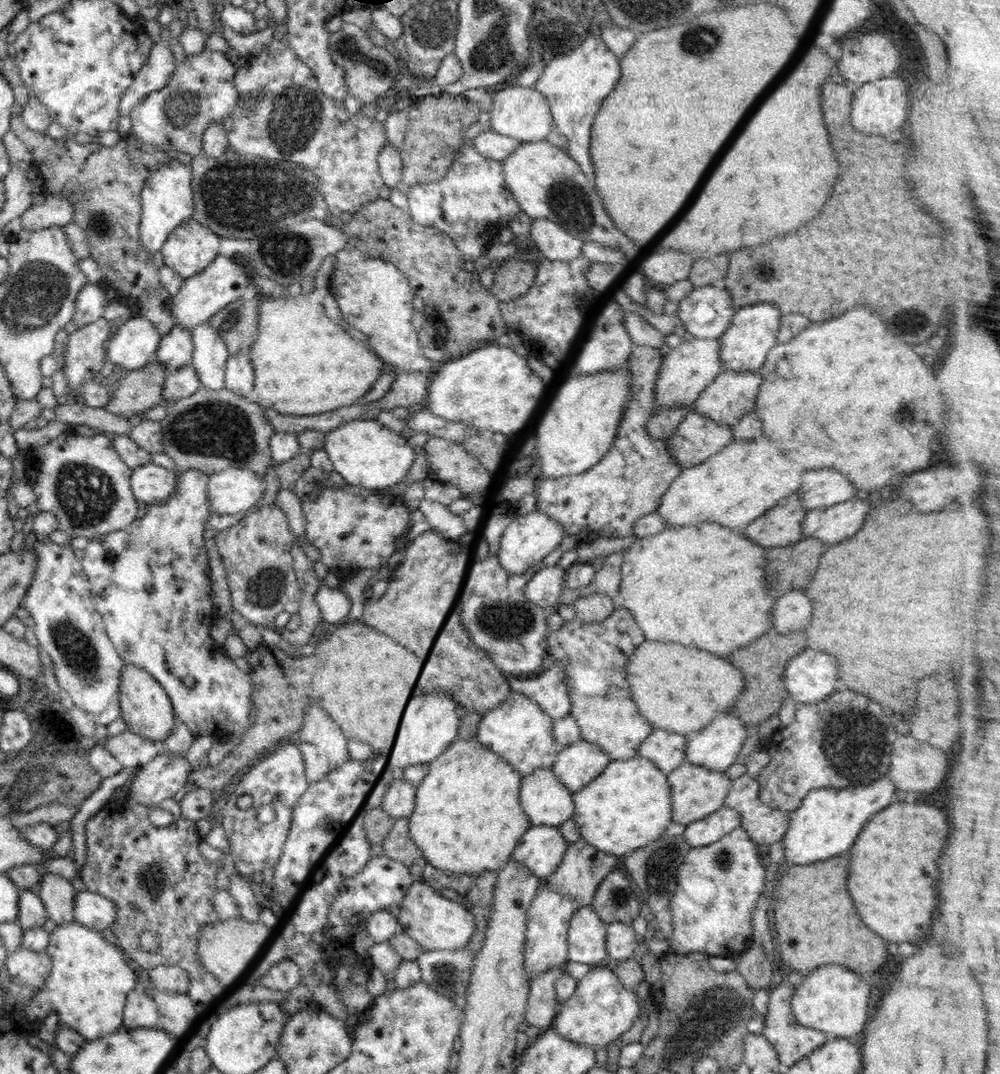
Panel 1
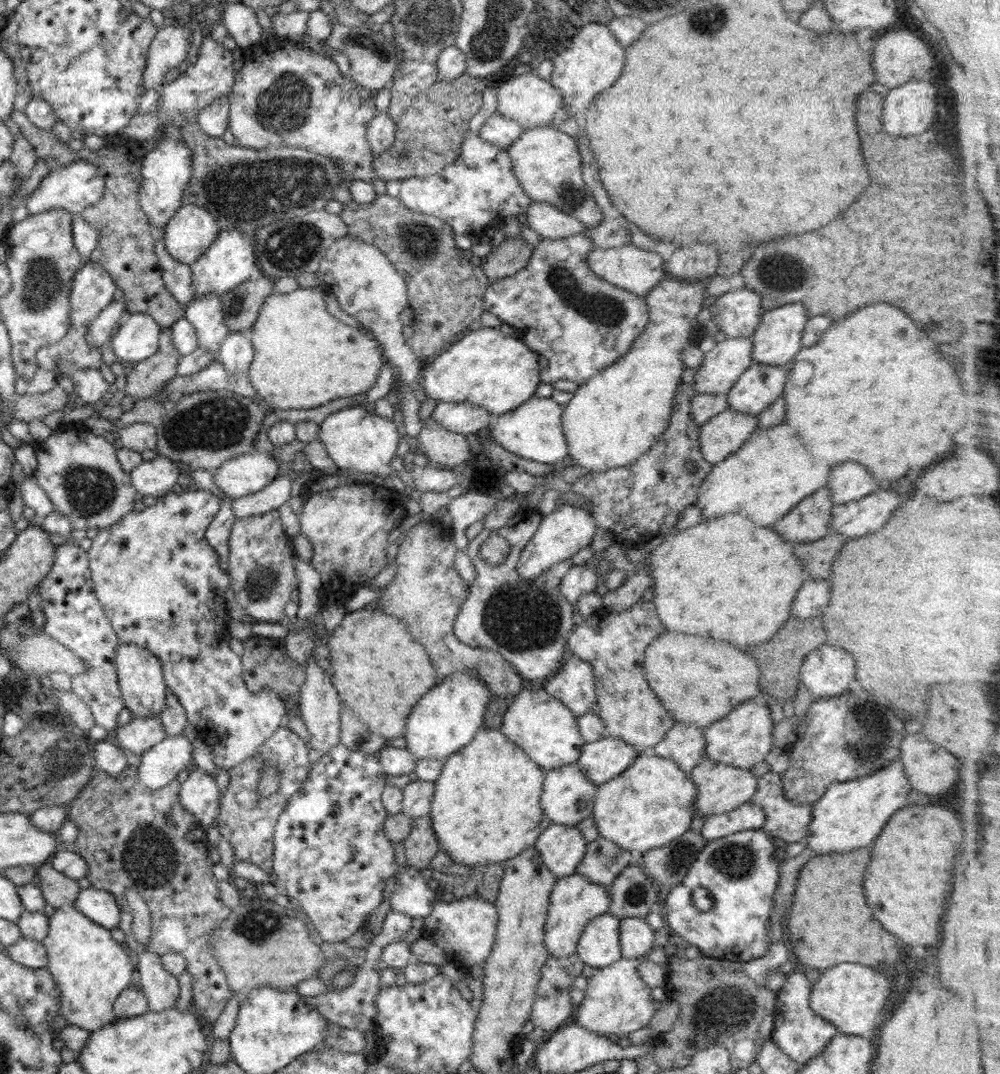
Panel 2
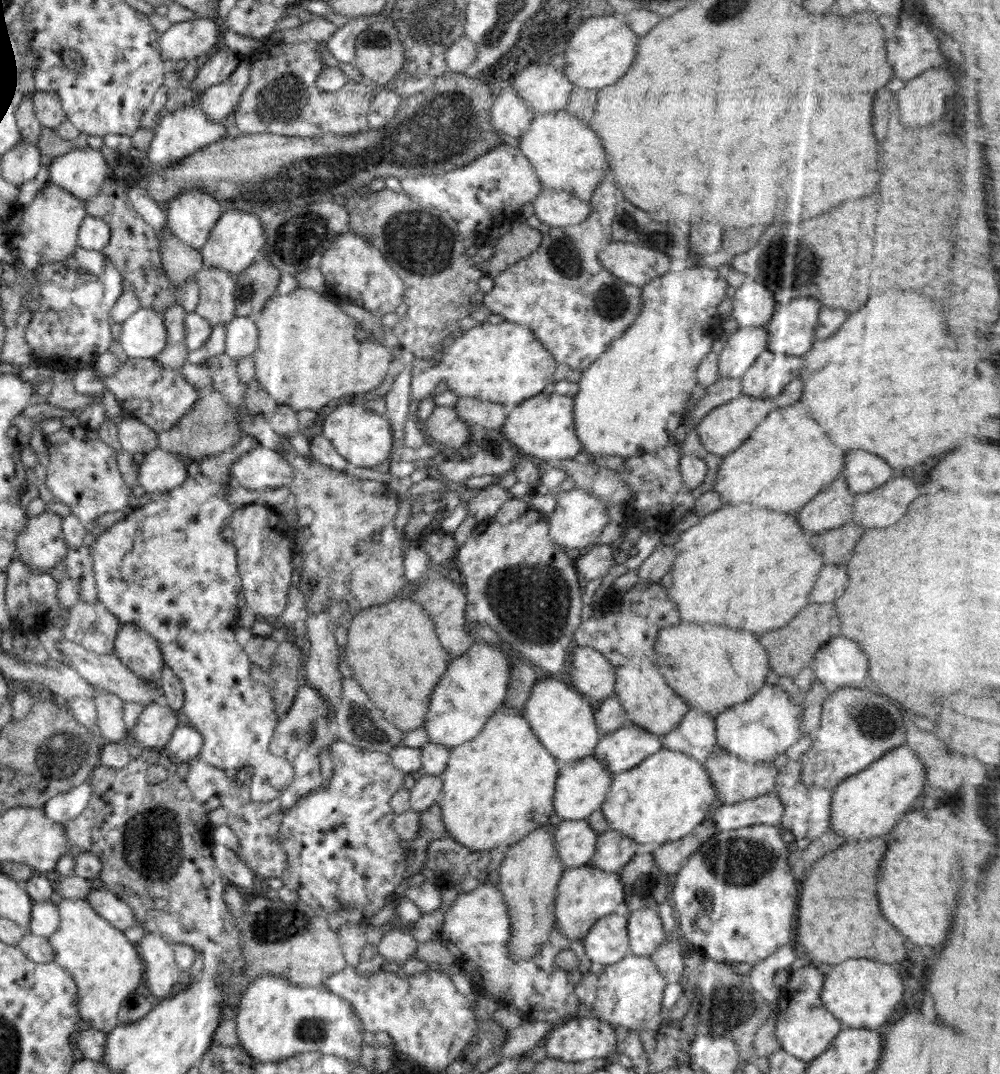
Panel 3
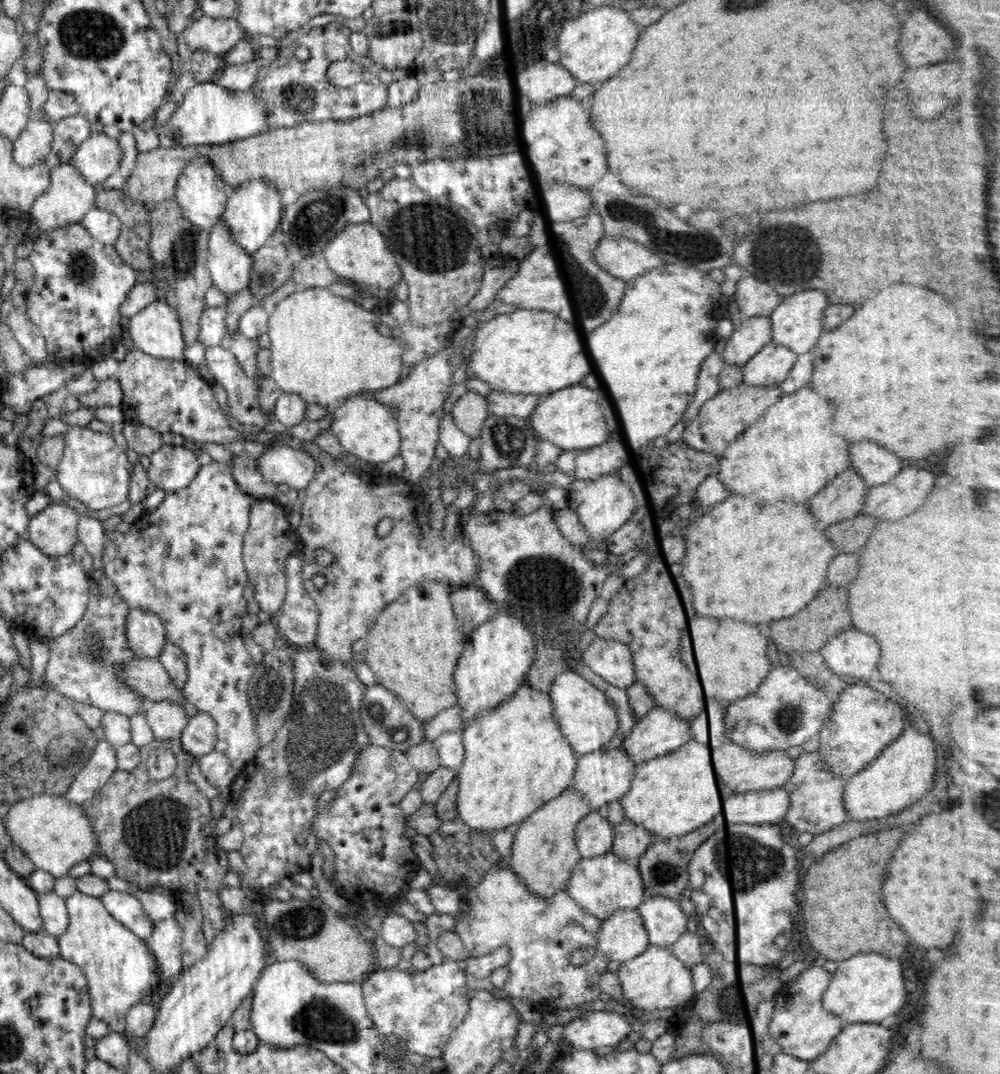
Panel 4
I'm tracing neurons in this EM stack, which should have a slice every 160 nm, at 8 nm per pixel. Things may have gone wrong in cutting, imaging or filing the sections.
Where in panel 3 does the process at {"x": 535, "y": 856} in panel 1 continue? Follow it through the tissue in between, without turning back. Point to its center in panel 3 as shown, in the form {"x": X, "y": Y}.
{"x": 576, "y": 841}

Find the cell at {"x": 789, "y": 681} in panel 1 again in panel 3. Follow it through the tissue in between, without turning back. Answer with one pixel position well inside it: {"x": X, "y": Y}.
{"x": 841, "y": 663}

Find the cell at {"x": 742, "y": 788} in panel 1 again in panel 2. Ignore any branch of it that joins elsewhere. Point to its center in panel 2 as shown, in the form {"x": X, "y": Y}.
{"x": 790, "y": 822}

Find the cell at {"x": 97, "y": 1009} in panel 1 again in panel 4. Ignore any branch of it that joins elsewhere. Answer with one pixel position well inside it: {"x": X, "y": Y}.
{"x": 120, "y": 968}

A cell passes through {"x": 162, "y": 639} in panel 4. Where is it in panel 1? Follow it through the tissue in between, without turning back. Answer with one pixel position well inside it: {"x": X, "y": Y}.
{"x": 145, "y": 707}

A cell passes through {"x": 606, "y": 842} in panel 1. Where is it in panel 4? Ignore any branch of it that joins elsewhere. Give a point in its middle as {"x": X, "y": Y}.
{"x": 672, "y": 795}

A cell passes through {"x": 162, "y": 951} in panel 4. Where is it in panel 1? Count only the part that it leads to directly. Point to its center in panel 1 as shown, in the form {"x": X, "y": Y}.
{"x": 177, "y": 1016}

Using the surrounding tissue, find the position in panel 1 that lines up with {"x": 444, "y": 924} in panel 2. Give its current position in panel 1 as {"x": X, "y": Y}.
{"x": 434, "y": 918}

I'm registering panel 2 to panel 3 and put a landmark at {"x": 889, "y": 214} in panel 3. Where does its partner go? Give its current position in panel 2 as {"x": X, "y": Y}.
{"x": 889, "y": 214}

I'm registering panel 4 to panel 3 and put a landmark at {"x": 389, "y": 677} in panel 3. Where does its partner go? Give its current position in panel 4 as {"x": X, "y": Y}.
{"x": 394, "y": 676}

